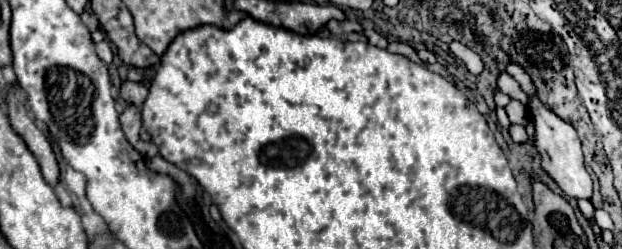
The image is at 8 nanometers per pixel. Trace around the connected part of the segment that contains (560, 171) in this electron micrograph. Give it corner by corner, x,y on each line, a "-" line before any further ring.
511,62
507,66
507,72
521,84
521,88
529,96
529,114
531,114
533,124
535,124
535,146
537,146
537,150
541,154
541,166
543,166
543,170
561,186
561,190
569,198
591,200
591,196
593,196
593,180
591,180
589,172
583,166
581,142
579,142
579,136
577,136
575,128
569,122
561,120
557,114
553,114
549,108
545,108
537,98
533,98
535,84
533,84
533,80
529,78
529,74
521,66
517,66
517,64

